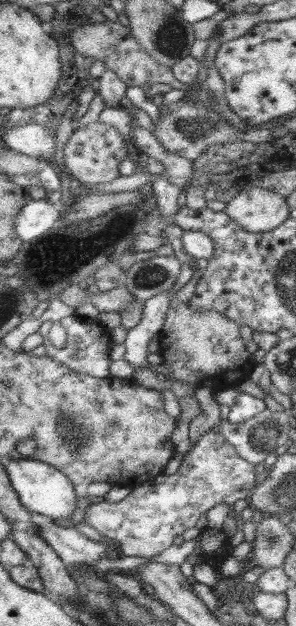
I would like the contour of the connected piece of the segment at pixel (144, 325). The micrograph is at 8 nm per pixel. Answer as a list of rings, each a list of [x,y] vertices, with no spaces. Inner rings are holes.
[[[172,288],[151,297],[144,302],[144,309],[141,320],[126,335],[124,347],[126,354],[124,359],[134,367],[144,367],[149,365],[154,368],[146,360],[148,353],[148,344],[153,338],[159,336],[163,330],[165,319],[170,307],[169,295],[172,294]]]

